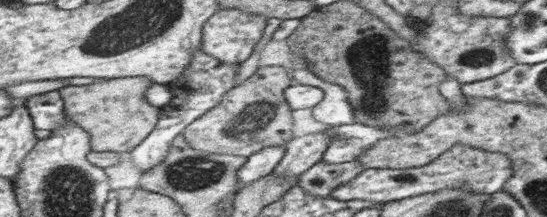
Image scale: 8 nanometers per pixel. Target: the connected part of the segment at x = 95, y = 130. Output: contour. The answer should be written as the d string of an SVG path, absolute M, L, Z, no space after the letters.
M150 77L106 79L89 85L68 85L60 92L65 98L67 114L91 134L93 151L132 154L161 121L162 108L154 106L148 99L148 91L154 83L155 80Z

